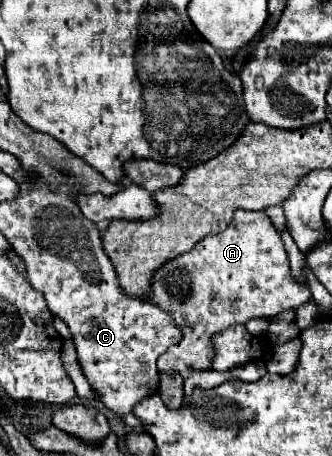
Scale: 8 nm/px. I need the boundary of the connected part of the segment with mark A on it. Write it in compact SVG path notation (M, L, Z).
M239 208L223 232L205 236L189 252L159 266L141 300L167 312L183 332L181 340L157 358L157 370L187 380L195 372L213 370L215 334L233 324L245 326L253 318L271 318L285 308L297 308L309 302L311 294L293 278L281 236L269 216Z

